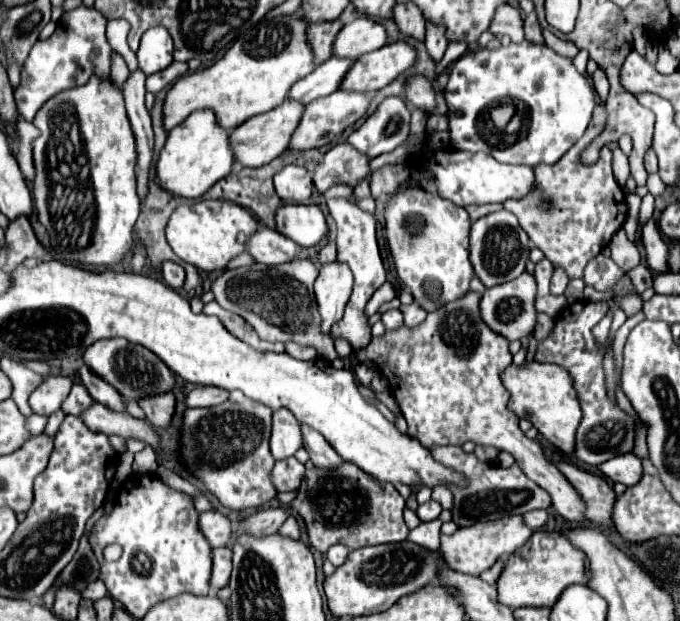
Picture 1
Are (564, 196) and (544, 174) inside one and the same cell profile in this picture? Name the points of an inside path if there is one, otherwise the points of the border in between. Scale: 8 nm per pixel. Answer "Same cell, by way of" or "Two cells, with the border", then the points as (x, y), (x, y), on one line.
Same cell, by way of (557, 193)

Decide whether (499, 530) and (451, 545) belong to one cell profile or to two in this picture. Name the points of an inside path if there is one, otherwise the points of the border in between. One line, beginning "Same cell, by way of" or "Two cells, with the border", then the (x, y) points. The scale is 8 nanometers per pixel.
Same cell, by way of (492, 529)

